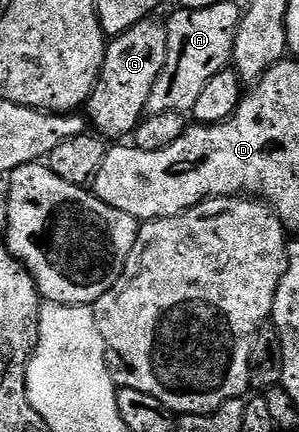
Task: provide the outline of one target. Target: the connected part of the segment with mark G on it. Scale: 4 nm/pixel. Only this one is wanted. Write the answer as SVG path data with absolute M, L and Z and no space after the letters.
M146 19L135 23L129 30L114 36L105 46L105 58L97 85L87 102L87 121L102 138L125 139L146 116L147 99L151 99L151 87L163 71L167 59L167 31L159 20Z

